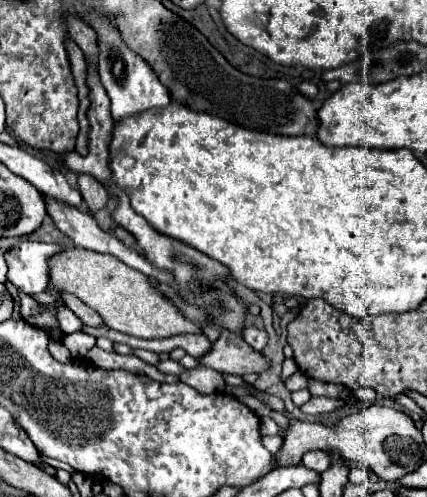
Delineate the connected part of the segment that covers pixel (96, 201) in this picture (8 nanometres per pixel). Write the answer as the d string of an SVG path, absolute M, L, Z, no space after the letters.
M86 173L78 175L78 187L80 187L80 193L82 193L82 197L84 197L90 211L98 211L106 205L108 191L92 175L86 175Z

